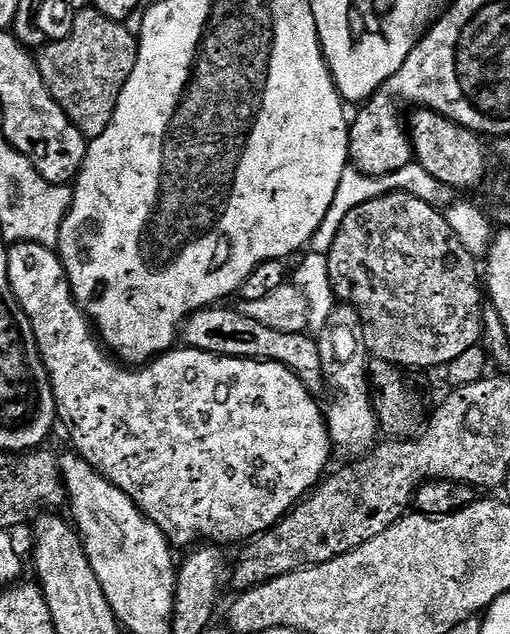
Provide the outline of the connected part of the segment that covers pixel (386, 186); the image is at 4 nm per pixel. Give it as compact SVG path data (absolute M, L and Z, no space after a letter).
M411 162L403 169L393 170L383 176L369 176L358 168L347 166L344 174L340 174L340 186L336 186L336 198L332 198L332 206L328 206L328 214L324 214L324 222L320 222L320 230L316 230L316 234L309 242L309 251L327 255L332 242L336 242L336 234L340 234L340 226L344 226L344 218L348 218L348 214L352 214L352 210L356 210L356 206L364 206L364 202L372 202L376 198L390 196L393 192L412 194L435 206L441 205L441 200L448 195L446 185L440 183L436 178L432 178L432 174L428 174L428 170L424 170L424 166L420 166L417 162Z

